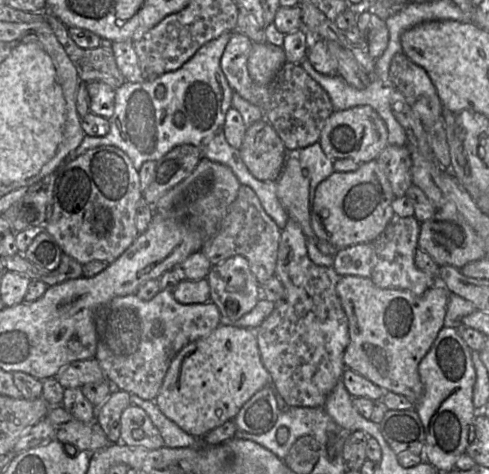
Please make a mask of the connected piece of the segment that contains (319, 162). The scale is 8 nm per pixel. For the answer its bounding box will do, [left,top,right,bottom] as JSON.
[295,141,333,202]

